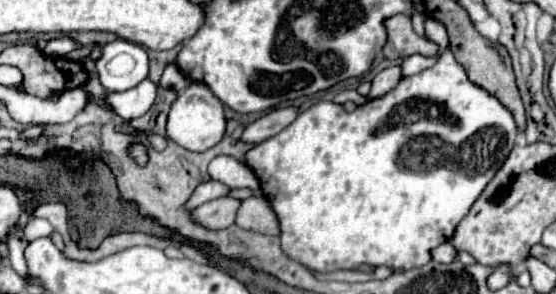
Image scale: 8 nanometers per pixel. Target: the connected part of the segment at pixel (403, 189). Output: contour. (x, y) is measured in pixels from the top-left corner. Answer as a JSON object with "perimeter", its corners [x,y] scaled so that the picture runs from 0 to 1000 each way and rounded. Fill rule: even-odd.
{"perimeter":[[[802,163],[802,177],[788,197],[788,211],[777,231],[766,231],[745,259],[723,265],[709,306],[701,306],[698,320],[683,333],[662,340],[658,354],[644,361],[637,381],[622,381],[612,354],[601,354],[601,347],[572,347],[558,361],[543,388],[536,388],[532,408],[522,429],[514,429],[504,456],[457,497],[442,531],[446,531],[446,565],[460,585],[468,612],[475,667],[486,680],[486,694],[493,701],[493,721],[500,728],[500,748],[507,769],[507,796],[504,796],[507,844],[525,884],[572,925],[629,918],[651,891],[673,898],[673,905],[705,905],[716,918],[741,918],[773,891],[777,884],[773,850],[813,810],[824,755],[842,728],[845,701],[856,687],[856,673],[867,660],[874,626],[888,605],[888,592],[899,578],[899,565],[914,537],[917,510],[924,503],[928,456],[932,456],[932,429],[921,388],[896,347],[896,333],[881,327],[871,299],[845,279],[835,231],[817,204],[809,163]]]}

